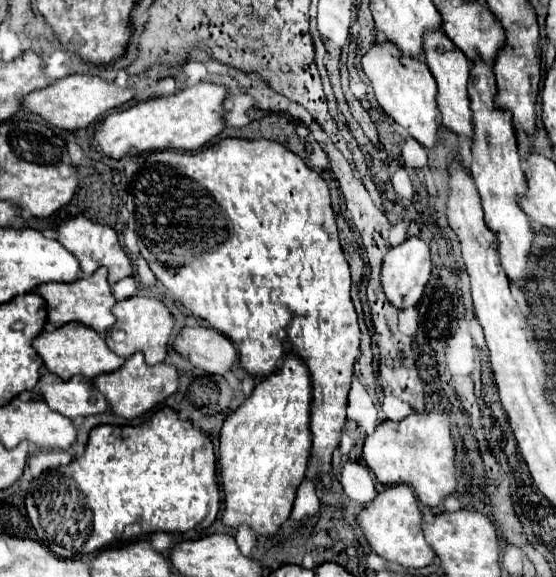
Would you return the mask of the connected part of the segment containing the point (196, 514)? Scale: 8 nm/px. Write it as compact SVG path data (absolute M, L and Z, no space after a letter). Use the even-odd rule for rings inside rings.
M163 407L159 411L155 411L147 421L139 423L139 425L99 425L91 431L89 435L89 443L87 449L81 457L73 459L69 465L61 465L61 467L53 467L49 471L45 471L41 477L33 479L27 495L25 495L25 509L27 515L33 523L33 529L39 537L39 541L49 547L57 557L65 557L65 559L81 559L81 555L91 555L95 551L101 551L103 547L111 547L111 545L119 545L119 543L129 543L131 539L139 539L139 537L147 537L155 531L177 531L177 533L185 533L193 527L197 527L199 523L203 523L207 519L207 527L215 521L215 517L219 514L219 484L217 481L216 456L207 433L203 433L199 427L195 427L191 421L181 419L177 415L177 411Z

